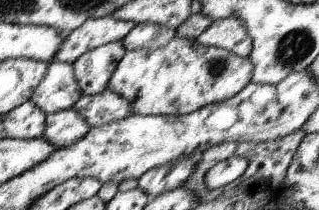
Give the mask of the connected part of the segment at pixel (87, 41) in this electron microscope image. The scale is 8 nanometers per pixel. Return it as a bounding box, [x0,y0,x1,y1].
[54,16,135,65]

